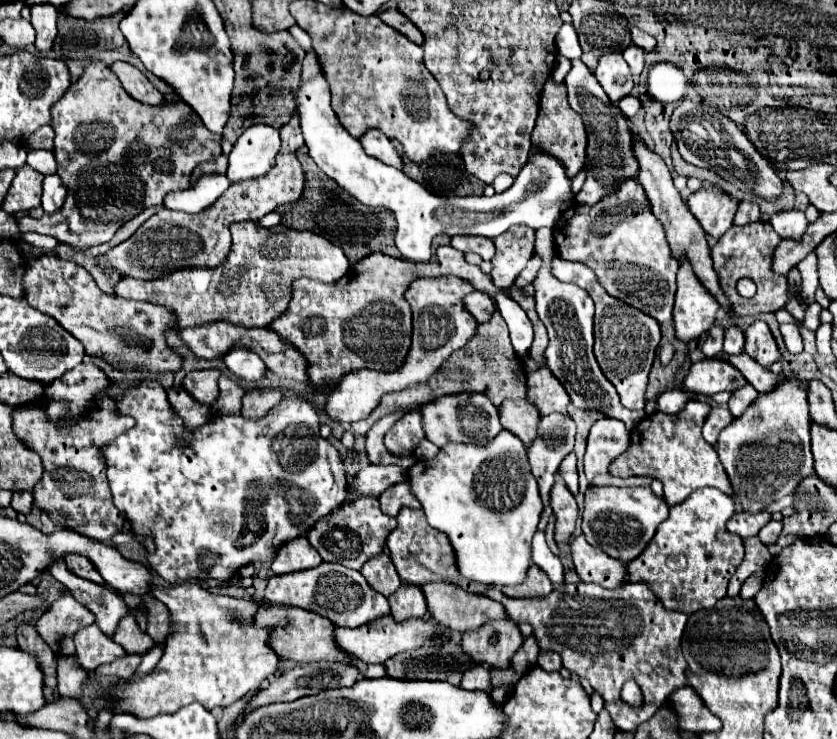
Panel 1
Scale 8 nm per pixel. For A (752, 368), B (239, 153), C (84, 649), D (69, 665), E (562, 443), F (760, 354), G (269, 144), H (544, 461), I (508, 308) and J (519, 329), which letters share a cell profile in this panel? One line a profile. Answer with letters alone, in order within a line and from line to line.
A
B G
C
D
E H
F
I J

